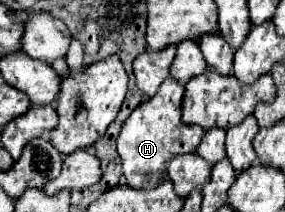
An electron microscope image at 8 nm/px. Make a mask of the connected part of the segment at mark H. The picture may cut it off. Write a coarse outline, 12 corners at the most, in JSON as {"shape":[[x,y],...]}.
{"shape":[[166,78],[118,134],[132,188],[156,186],[166,162],[204,130],[182,122],[184,86]]}

